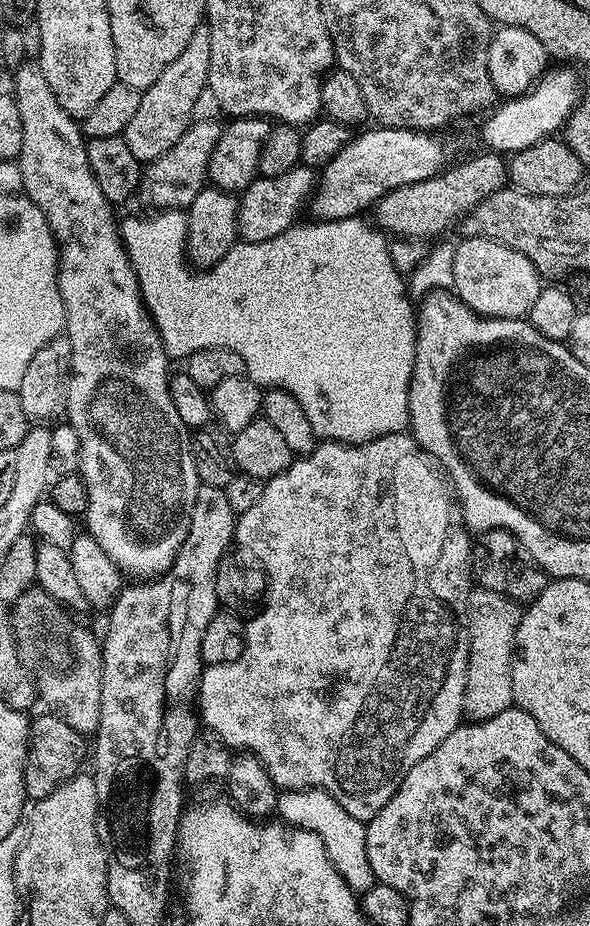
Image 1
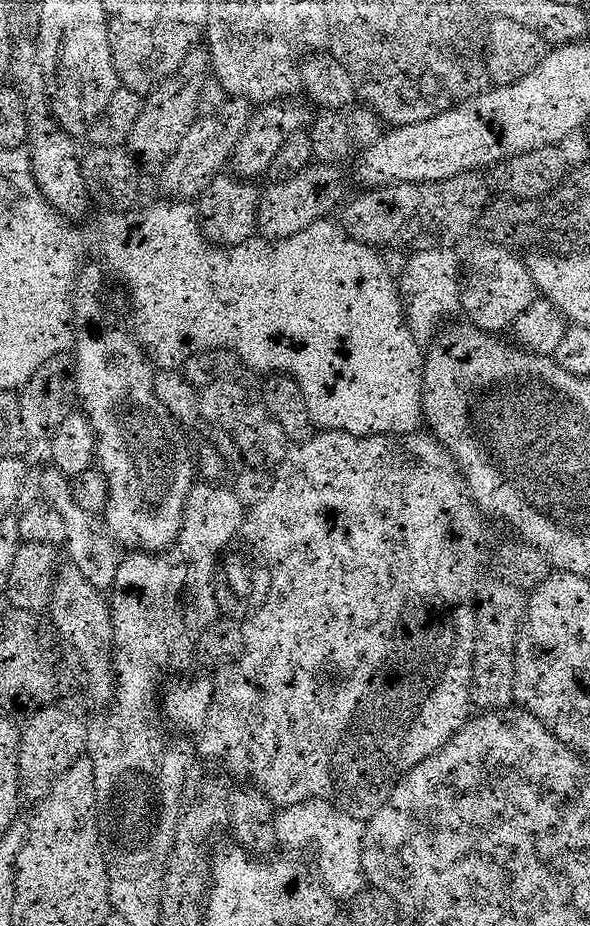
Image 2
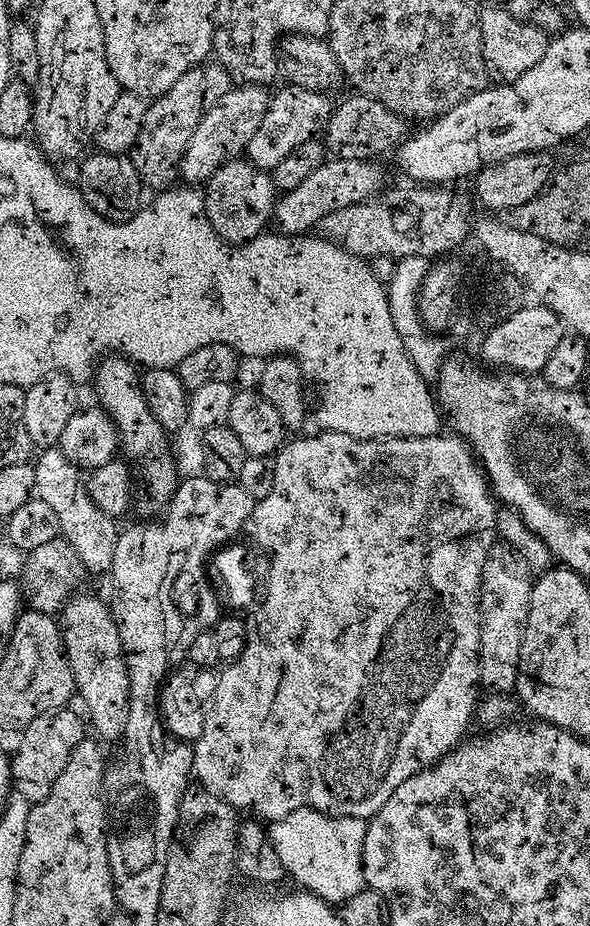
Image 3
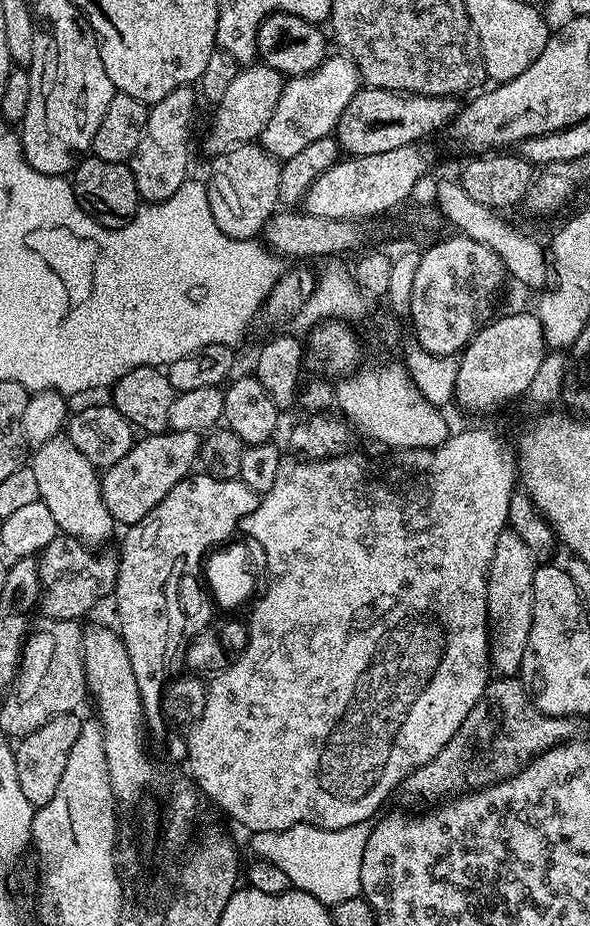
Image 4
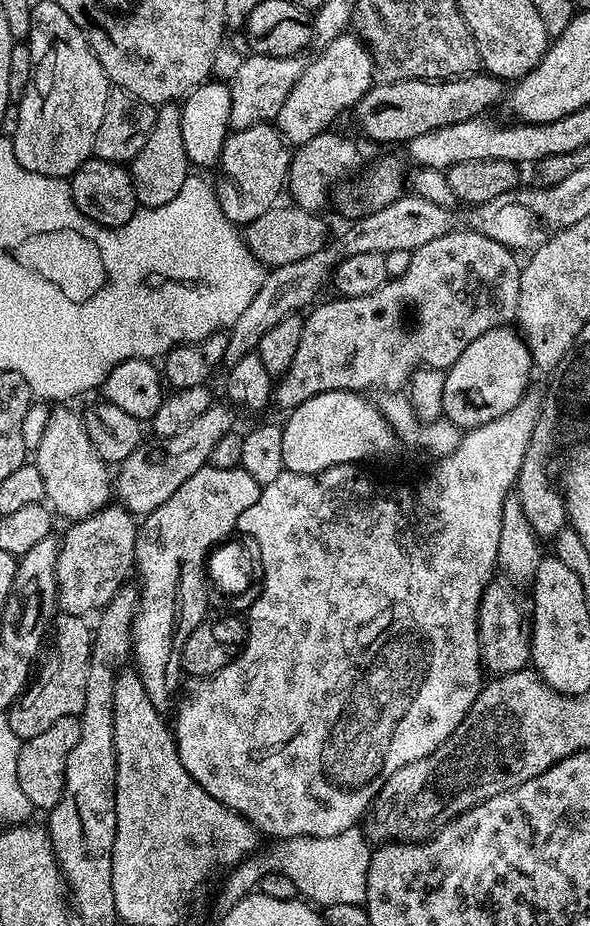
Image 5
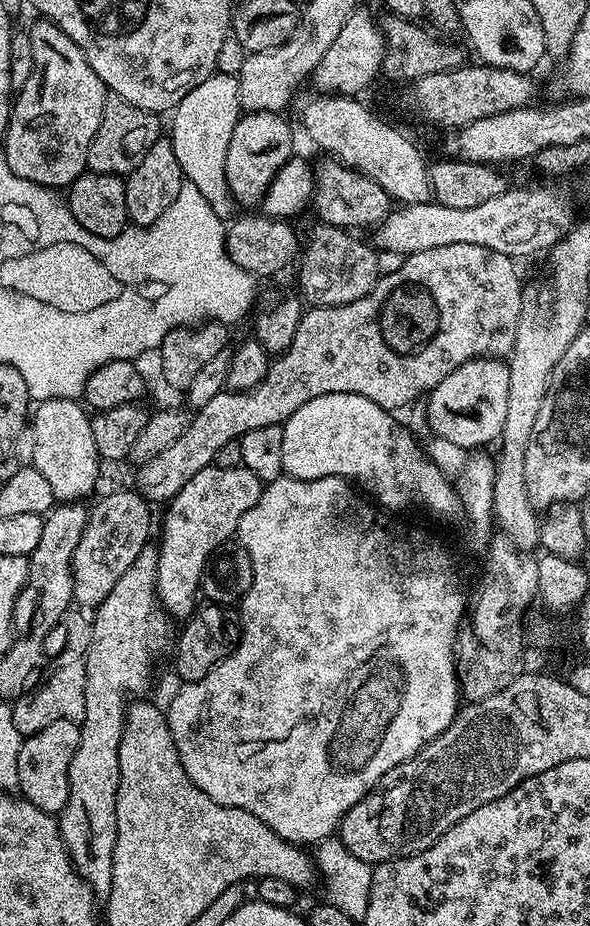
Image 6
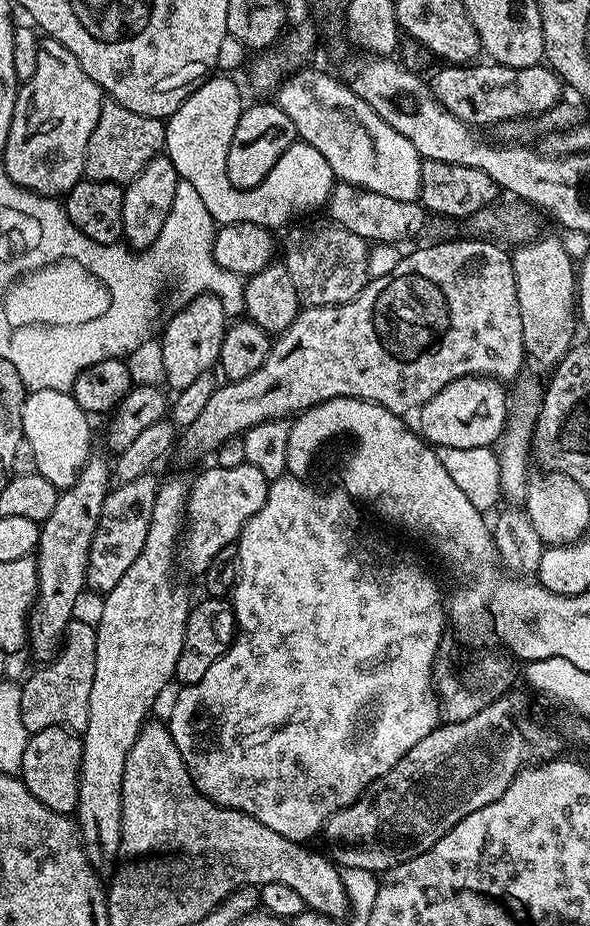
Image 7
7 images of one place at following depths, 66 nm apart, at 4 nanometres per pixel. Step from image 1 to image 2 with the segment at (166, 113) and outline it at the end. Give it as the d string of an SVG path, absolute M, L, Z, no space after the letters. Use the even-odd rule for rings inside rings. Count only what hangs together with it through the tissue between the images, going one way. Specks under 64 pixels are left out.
M197 46L190 50L190 54L186 54L186 58L182 58L182 66L178 66L174 74L170 74L158 87L143 97L142 114L138 114L126 145L141 165L163 166L170 154L178 150L178 142L182 142L186 130L190 130L190 126L200 115L198 98L201 97L203 83L209 79L210 61L207 47Z

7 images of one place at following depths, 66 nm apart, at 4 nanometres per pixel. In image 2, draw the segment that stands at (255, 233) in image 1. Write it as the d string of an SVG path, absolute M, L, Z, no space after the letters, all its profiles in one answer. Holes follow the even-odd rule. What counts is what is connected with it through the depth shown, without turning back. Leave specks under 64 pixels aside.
M313 162L298 170L294 178L269 183L269 188L260 192L260 202L256 205L256 232L265 240L281 240L327 217L331 213L328 211L345 199L344 176L340 170L335 164Z

